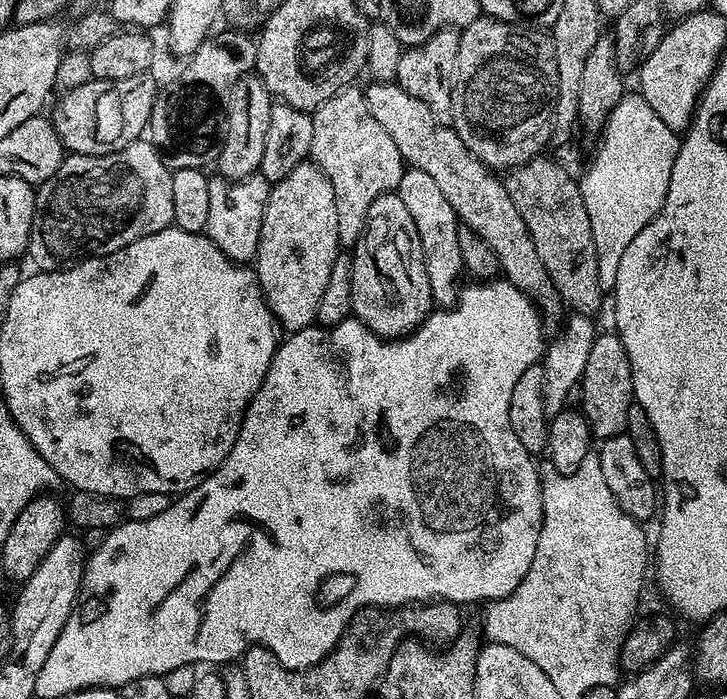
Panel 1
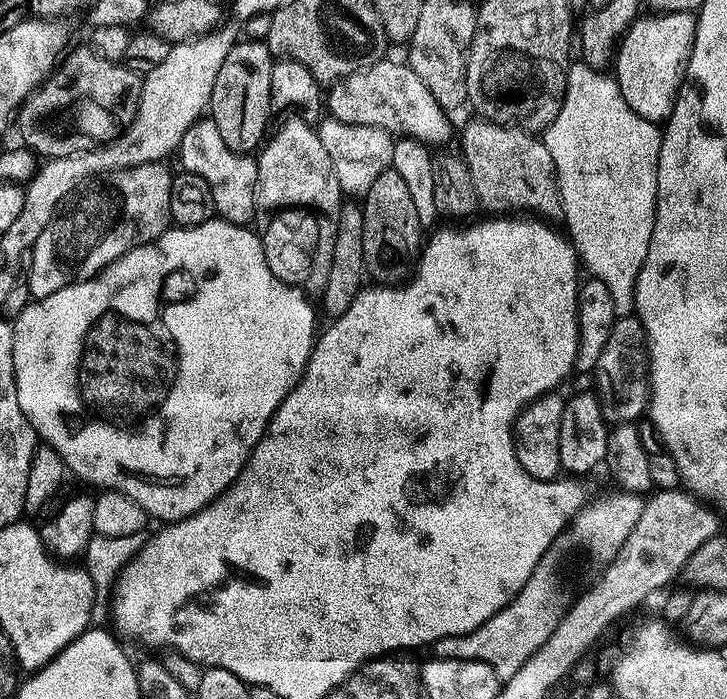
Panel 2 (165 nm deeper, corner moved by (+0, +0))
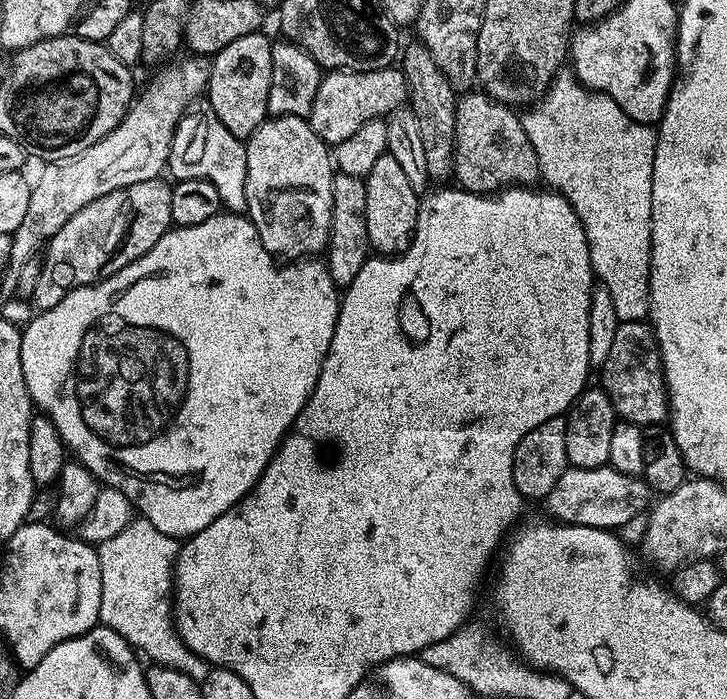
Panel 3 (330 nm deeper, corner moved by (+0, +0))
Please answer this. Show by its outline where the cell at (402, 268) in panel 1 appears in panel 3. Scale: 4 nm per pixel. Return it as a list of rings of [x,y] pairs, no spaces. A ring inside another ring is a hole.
[[[382,155],[370,168],[364,181],[364,229],[369,249],[380,254],[399,254],[408,247],[416,227],[418,192],[410,186],[402,166],[390,155]]]

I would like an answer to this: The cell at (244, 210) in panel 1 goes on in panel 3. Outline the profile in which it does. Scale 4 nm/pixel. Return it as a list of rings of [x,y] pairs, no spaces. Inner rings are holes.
[[[185,114],[176,124],[168,151],[167,171],[172,171],[176,180],[205,180],[214,186],[221,205],[229,213],[243,213],[248,207],[244,144],[207,115],[192,115]]]

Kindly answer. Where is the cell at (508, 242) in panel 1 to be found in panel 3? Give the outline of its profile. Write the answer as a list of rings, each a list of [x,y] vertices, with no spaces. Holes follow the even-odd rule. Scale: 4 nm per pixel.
[[[392,67],[372,68],[368,72],[332,70],[321,79],[316,88],[312,111],[306,119],[325,145],[338,145],[350,138],[350,134],[354,134],[358,126],[371,120],[391,117],[396,109],[405,107],[407,100],[404,99],[409,99],[410,96],[408,82],[399,67]]]

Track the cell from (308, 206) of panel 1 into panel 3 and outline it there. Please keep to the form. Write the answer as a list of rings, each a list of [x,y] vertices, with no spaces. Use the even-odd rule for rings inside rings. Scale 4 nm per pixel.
[[[278,116],[265,119],[244,144],[246,154],[247,211],[258,210],[260,196],[288,191],[292,186],[319,189],[328,193],[326,182],[330,179],[330,152],[323,140],[312,130],[302,116]],[[328,151],[328,152],[327,152]]]

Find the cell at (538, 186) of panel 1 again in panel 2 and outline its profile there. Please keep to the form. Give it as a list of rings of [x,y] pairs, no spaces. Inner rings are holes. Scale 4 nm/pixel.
[[[472,118],[472,121],[464,128],[464,133],[460,136],[460,148],[465,168],[467,168],[470,178],[474,182],[474,190],[478,190],[478,198],[480,199],[481,209],[487,210],[492,214],[535,214],[540,218],[552,218],[548,216],[559,217],[560,211],[560,186],[556,182],[556,167],[552,164],[550,158],[550,150],[546,150],[543,139],[537,138],[535,135],[529,134],[515,126],[506,124],[494,124],[483,118]]]

